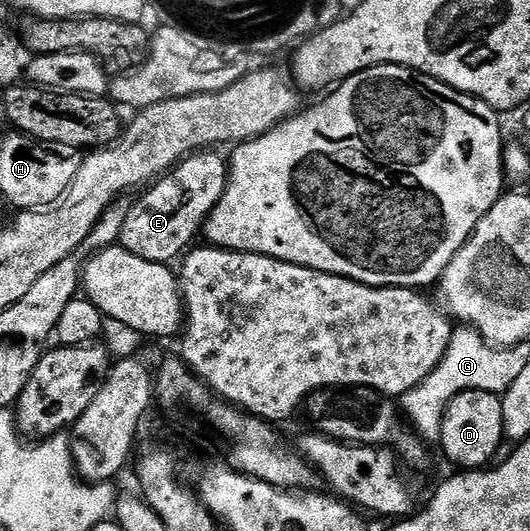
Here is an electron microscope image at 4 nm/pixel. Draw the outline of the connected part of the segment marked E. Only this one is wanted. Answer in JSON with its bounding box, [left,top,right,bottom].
[122,150,229,264]

